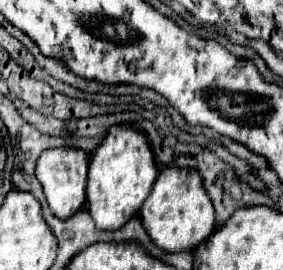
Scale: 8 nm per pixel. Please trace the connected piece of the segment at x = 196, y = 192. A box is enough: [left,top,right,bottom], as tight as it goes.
[141,167,215,253]

